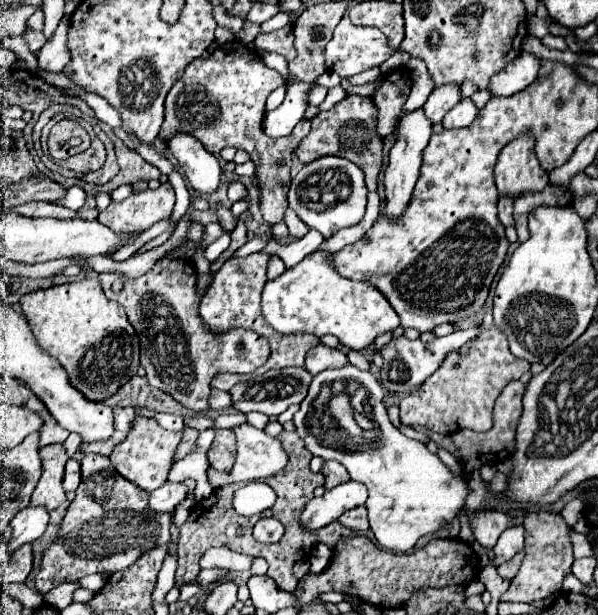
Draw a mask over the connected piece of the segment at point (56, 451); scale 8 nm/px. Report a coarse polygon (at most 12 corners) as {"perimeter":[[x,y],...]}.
{"perimeter":[[63,444],[41,448],[43,476],[31,504],[53,510],[65,502]]}

